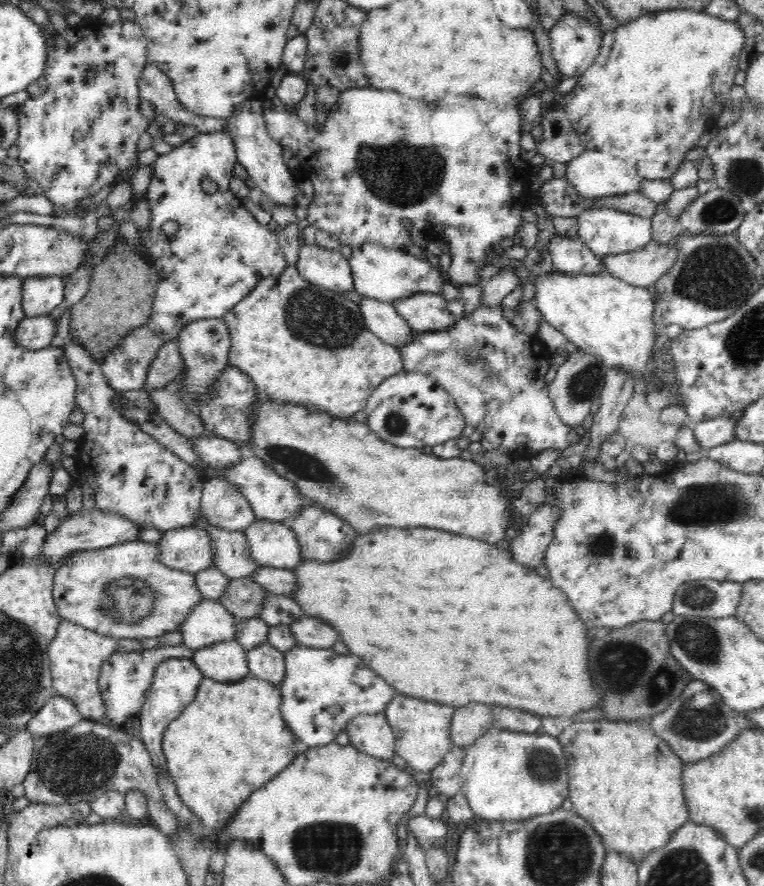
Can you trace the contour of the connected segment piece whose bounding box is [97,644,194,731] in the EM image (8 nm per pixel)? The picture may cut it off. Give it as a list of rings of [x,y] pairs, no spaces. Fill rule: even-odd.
[[[165,646],[156,649],[140,649],[138,652],[116,651],[103,662],[97,685],[104,699],[106,720],[120,731],[132,730],[140,726],[142,710],[147,700],[147,693],[154,682],[154,672],[160,662],[168,658],[191,658],[194,650],[184,646]]]

